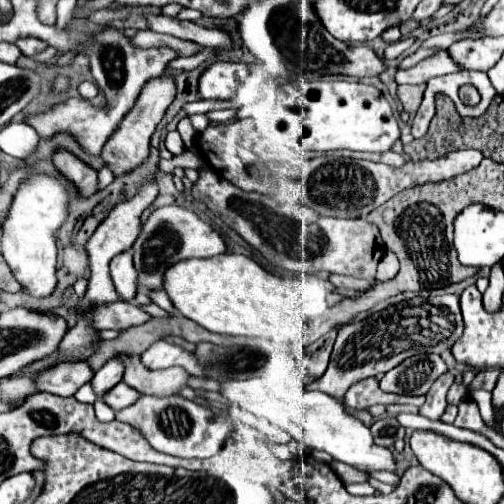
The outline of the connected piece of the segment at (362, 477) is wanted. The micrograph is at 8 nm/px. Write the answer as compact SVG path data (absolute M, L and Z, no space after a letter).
M332 462L330 466L336 470L338 478L340 478L344 484L354 484L354 482L366 482L366 480L370 480L370 476L368 476L366 472L360 472L360 470L356 470L356 468L348 466L348 464Z

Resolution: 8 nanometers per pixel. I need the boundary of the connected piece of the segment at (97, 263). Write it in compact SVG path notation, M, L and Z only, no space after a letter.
M154 178L146 180L142 186L138 186L138 192L134 194L134 198L126 200L126 202L118 202L118 206L114 206L110 210L110 214L102 220L102 224L96 228L96 232L92 234L92 238L86 244L88 256L90 256L90 280L88 280L88 290L86 290L86 308L92 304L100 304L100 302L116 302L118 294L114 290L114 284L110 282L110 270L108 264L110 260L120 254L122 250L128 250L140 232L140 214L144 208L148 208L154 198L158 196L158 184Z

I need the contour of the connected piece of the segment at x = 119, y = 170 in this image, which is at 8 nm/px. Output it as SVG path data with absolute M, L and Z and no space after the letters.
M164 72L162 76L158 76L158 78L150 78L150 80L144 84L144 88L142 88L142 92L140 92L136 104L134 104L132 110L122 118L122 122L120 122L118 128L116 128L116 132L108 138L108 142L106 142L104 148L102 148L102 156L104 156L106 164L114 170L116 176L120 176L120 174L124 174L124 172L136 168L140 162L144 162L144 160L148 158L150 138L152 138L156 126L160 124L160 120L164 118L164 114L166 114L166 110L168 110L168 106L172 104L174 98L176 98L176 82L174 82L174 78L172 78L170 74L166 74L166 72Z

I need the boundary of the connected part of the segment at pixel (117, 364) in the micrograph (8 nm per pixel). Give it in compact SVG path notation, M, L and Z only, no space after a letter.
M114 354L98 372L94 372L94 378L90 380L90 384L94 386L94 392L96 396L104 396L106 390L110 390L112 386L116 386L120 380L122 380L122 374L124 374L126 366L122 362L122 356L120 354Z

